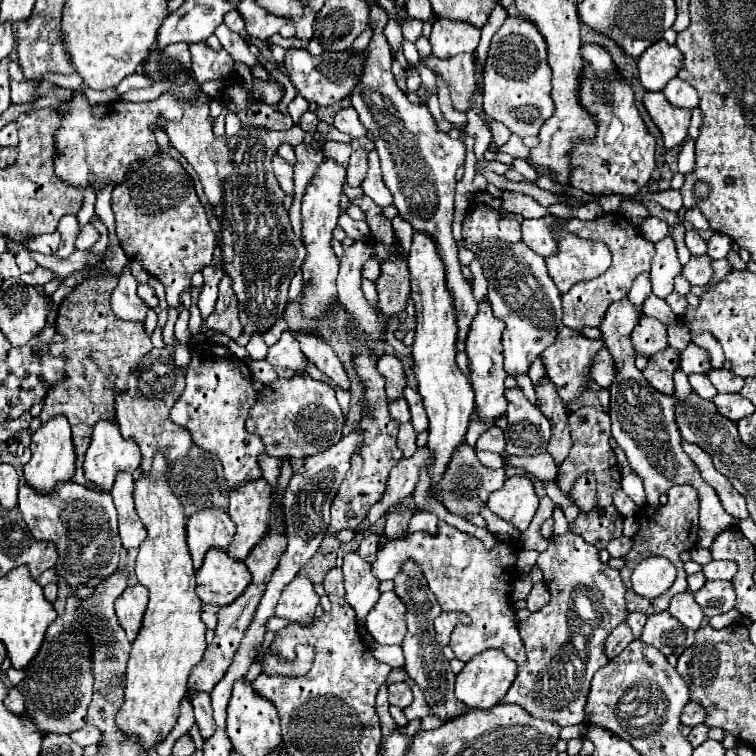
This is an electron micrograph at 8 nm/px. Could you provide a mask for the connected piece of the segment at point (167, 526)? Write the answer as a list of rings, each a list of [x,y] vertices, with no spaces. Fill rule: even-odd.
[[[156,453],[148,475],[140,473],[134,481],[136,513],[148,531],[148,537],[138,551],[136,577],[140,585],[148,587],[150,601],[142,619],[142,629],[132,643],[126,667],[124,703],[116,715],[116,725],[126,735],[138,735],[144,749],[164,741],[176,725],[178,705],[186,695],[188,675],[206,649],[206,625],[200,619],[202,601],[196,595],[194,567],[186,543],[186,515],[178,495],[170,489],[168,475],[170,461],[162,453]]]

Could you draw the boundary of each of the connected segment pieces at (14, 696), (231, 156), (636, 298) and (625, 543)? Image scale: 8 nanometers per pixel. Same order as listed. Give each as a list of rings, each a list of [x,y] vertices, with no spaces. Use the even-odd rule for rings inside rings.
[[[12,687],[10,695],[8,695],[8,699],[6,699],[6,705],[8,705],[14,713],[26,713],[24,703],[22,703],[22,695],[18,693],[18,689],[16,689],[16,687]]]
[[[172,43],[164,49],[150,49],[148,57],[142,63],[142,75],[150,77],[152,83],[158,83],[162,79],[170,81],[170,89],[168,93],[178,101],[178,105],[184,109],[184,115],[180,121],[160,121],[160,127],[164,129],[164,133],[170,137],[172,147],[176,147],[186,161],[196,169],[206,197],[208,201],[214,205],[214,211],[218,215],[218,219],[224,217],[230,221],[230,227],[222,231],[222,259],[224,259],[224,271],[226,275],[232,279],[232,289],[238,297],[238,307],[240,307],[240,321],[244,327],[244,335],[236,339],[238,345],[246,345],[250,339],[250,333],[264,333],[266,329],[270,329],[270,325],[274,325],[284,309],[286,309],[286,295],[288,295],[288,285],[292,281],[292,277],[296,275],[296,271],[302,265],[302,257],[304,257],[304,247],[302,241],[296,237],[296,233],[292,231],[290,219],[288,219],[288,211],[284,209],[284,191],[278,185],[274,171],[272,171],[272,155],[276,153],[278,145],[282,143],[302,143],[306,131],[300,129],[298,125],[294,125],[290,131],[268,131],[268,129],[260,129],[260,131],[248,131],[248,143],[240,143],[240,135],[234,137],[216,137],[214,135],[214,117],[210,117],[210,99],[208,95],[202,91],[202,87],[194,81],[192,75],[192,57],[188,51],[186,43]],[[178,73],[186,73],[188,79],[184,85],[176,83]],[[220,181],[226,183],[226,205],[222,207],[220,203]]]
[[[648,273],[638,275],[638,277],[636,277],[636,281],[634,281],[634,285],[632,285],[632,289],[630,289],[630,293],[628,293],[628,299],[632,301],[632,305],[634,305],[634,307],[638,307],[638,311],[640,311],[638,319],[642,317],[642,305],[644,305],[646,297],[648,297],[650,293],[652,293],[652,287],[650,287]]]
[[[618,537],[618,539],[614,539],[614,541],[610,541],[608,543],[608,553],[612,555],[612,557],[624,557],[630,549],[632,549],[632,539],[630,537]]]

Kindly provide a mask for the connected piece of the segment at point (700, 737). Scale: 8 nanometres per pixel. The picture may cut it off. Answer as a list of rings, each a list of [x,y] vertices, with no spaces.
[[[704,723],[694,725],[694,727],[692,727],[692,731],[690,731],[690,735],[688,735],[690,745],[692,745],[692,747],[698,747],[698,745],[700,745],[700,743],[704,743],[706,739],[708,739],[708,727],[706,727]]]

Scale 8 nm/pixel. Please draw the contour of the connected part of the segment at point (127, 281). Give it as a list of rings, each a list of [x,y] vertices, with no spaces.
[[[126,267],[122,271],[118,287],[114,289],[114,293],[110,297],[110,303],[112,303],[116,317],[120,317],[120,319],[132,319],[132,321],[146,319],[146,303],[136,295],[136,279],[134,279],[130,267]]]

